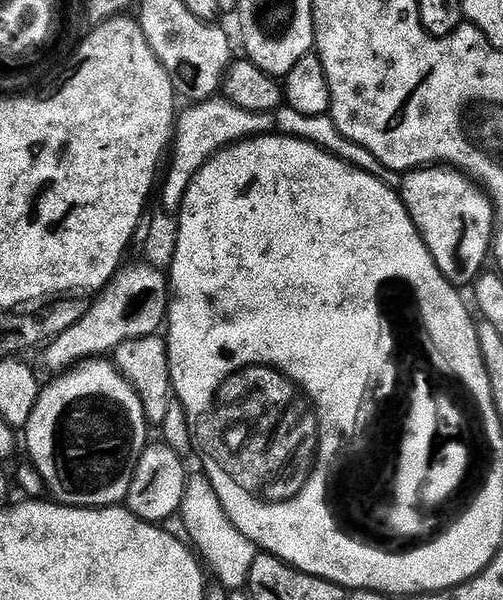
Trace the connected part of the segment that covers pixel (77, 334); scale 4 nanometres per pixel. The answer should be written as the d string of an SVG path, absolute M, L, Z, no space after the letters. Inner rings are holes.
M125 264L116 276L99 290L96 302L72 326L65 328L43 351L44 361L52 371L62 371L82 361L108 355L123 341L156 335L165 328L170 304L170 281L154 266Z

